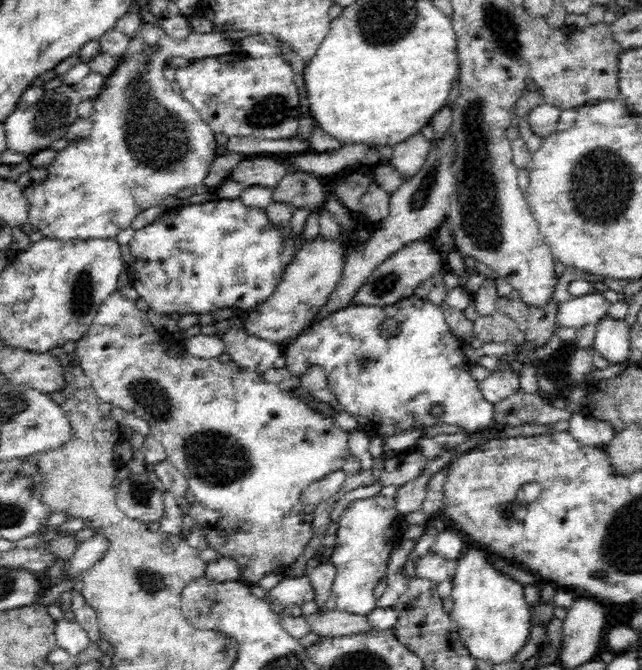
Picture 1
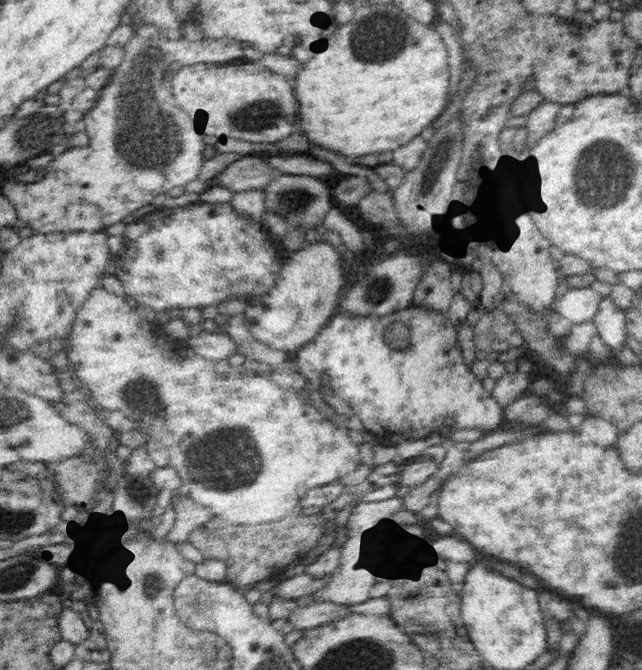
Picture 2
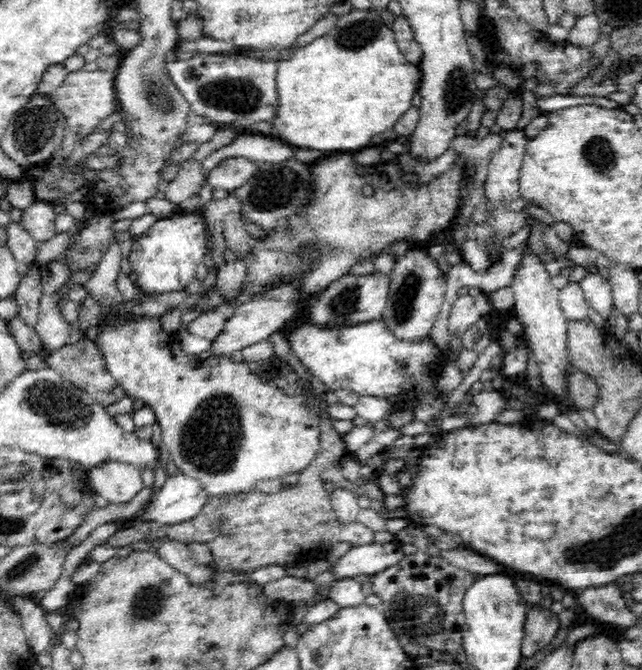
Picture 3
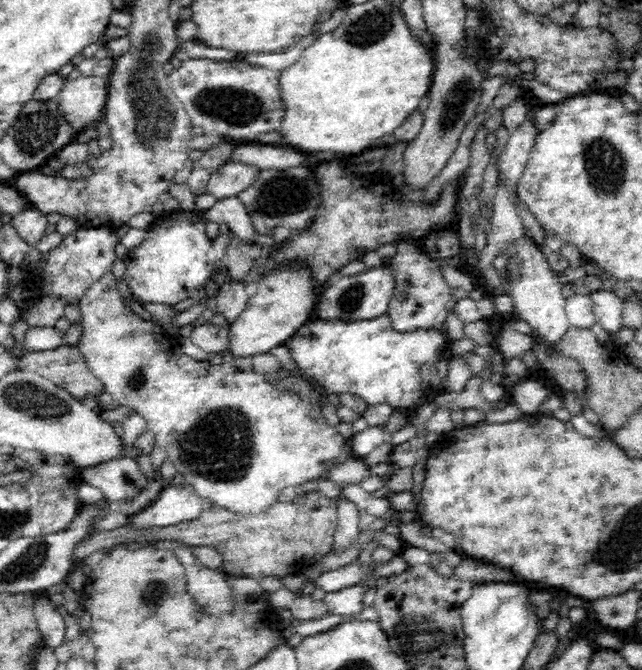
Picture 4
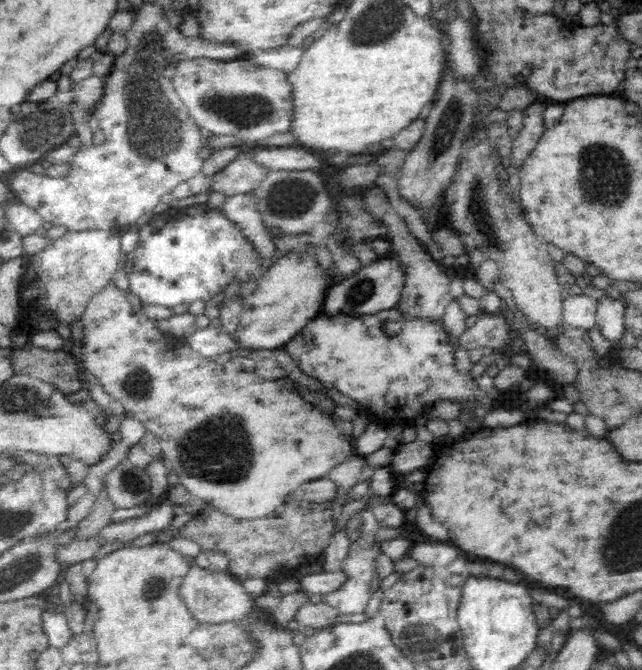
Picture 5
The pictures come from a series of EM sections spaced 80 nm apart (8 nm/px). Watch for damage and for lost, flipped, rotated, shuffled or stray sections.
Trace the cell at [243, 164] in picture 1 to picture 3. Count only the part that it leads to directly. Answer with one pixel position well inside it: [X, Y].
[232, 173]

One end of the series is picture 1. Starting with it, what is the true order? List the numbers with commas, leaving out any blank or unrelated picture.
1, 2, 5, 4, 3

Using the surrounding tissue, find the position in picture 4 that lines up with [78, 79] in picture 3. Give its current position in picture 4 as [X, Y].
[75, 84]

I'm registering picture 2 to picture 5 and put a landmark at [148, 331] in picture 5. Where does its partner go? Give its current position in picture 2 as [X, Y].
[144, 333]

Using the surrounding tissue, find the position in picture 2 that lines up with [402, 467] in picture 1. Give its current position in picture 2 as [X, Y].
[410, 475]

